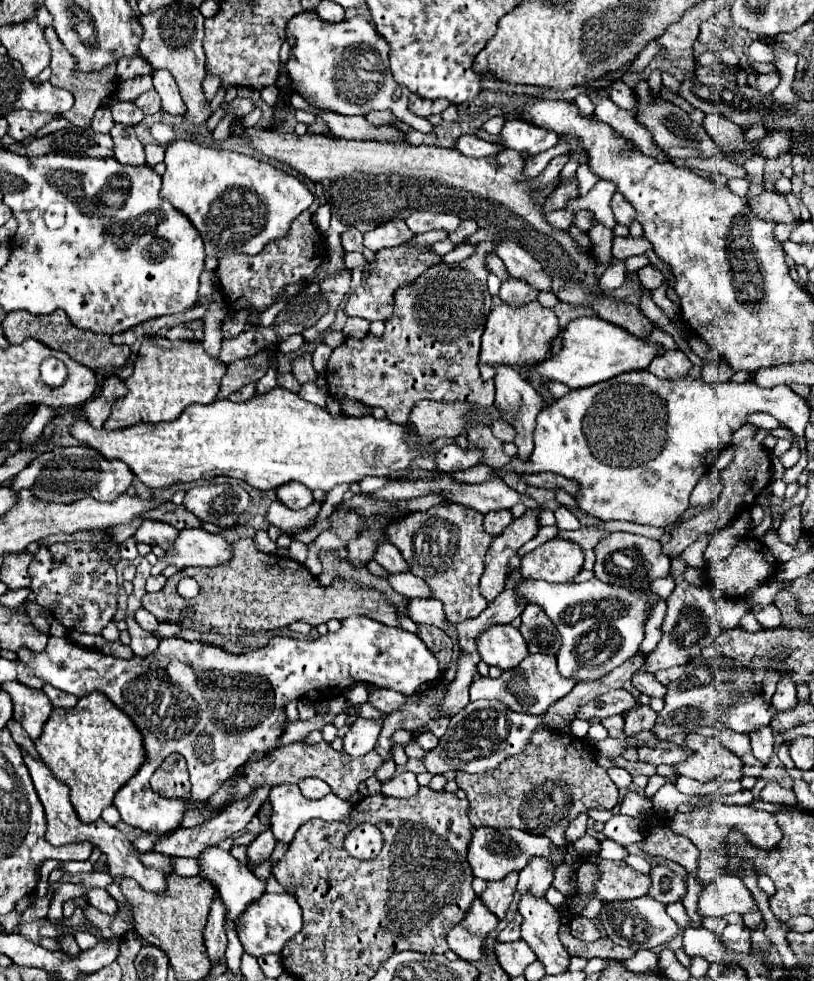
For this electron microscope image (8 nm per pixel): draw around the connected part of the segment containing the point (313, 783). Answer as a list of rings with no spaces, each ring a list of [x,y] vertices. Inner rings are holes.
[[[306,778],[306,780],[298,782],[298,786],[300,786],[302,794],[306,798],[312,798],[312,800],[322,798],[322,796],[326,796],[330,792],[330,786],[326,786],[326,782],[320,780],[320,778]]]

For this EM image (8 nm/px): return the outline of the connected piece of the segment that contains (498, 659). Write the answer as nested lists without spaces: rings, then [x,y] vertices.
[[[492,624],[476,638],[476,648],[488,666],[502,670],[518,666],[528,656],[528,646],[512,624]]]

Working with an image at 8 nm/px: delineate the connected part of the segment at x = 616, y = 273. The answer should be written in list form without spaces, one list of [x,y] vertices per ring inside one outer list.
[[[618,260],[618,262],[614,262],[612,268],[606,268],[606,272],[604,272],[604,276],[602,276],[602,288],[614,290],[614,288],[622,286],[624,276],[626,276],[626,274],[624,274],[624,262]]]

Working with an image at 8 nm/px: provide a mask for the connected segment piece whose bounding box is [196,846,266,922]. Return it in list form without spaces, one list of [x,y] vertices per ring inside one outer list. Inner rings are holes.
[[[210,846],[202,850],[196,858],[200,874],[208,876],[216,888],[220,898],[224,900],[232,920],[236,922],[238,914],[246,908],[246,904],[258,900],[264,894],[264,882],[260,882],[254,872],[238,862],[228,850],[220,846]]]

